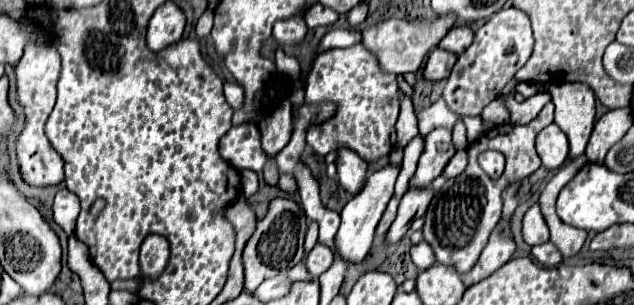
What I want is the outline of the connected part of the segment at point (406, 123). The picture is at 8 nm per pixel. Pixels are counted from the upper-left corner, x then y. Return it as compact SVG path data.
M400 91L400 117L396 123L396 133L398 133L398 147L406 147L412 137L418 135L418 121L416 113L412 109L412 99Z

